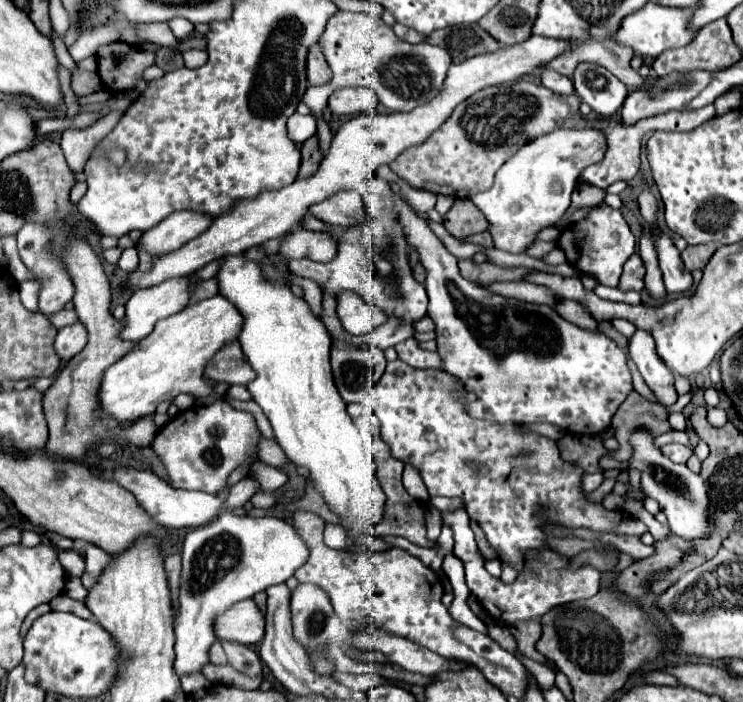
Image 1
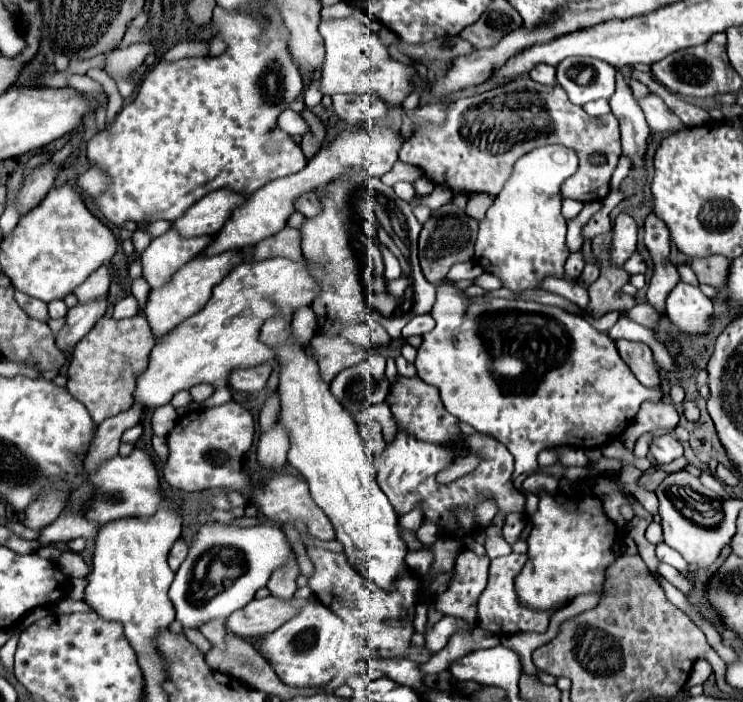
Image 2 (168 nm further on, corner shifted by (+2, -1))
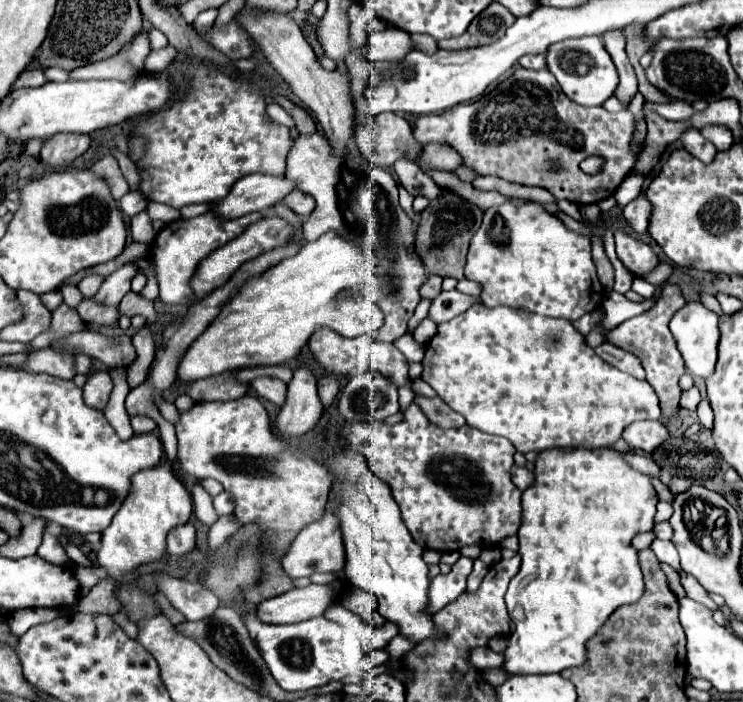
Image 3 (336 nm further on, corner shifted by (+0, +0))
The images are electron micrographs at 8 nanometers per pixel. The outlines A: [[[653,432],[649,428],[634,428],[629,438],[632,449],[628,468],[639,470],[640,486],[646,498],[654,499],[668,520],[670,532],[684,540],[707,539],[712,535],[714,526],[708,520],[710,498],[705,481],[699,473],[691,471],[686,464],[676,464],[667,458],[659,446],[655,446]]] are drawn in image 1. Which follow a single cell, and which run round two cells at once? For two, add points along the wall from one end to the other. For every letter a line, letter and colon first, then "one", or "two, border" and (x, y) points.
A: one

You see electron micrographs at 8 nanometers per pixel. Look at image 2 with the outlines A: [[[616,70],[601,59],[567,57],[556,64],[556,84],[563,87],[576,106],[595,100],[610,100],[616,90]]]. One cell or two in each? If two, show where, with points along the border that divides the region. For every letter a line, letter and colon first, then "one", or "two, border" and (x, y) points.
A: one

